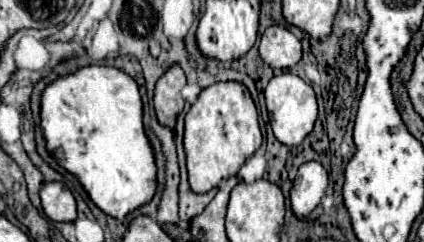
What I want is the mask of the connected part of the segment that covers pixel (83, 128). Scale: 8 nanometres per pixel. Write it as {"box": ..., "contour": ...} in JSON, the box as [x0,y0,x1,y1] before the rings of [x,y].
{"box":[40,65,156,219],"contour":[[[88,65],[56,77],[40,95],[40,129],[48,153],[68,173],[76,175],[88,197],[106,215],[124,219],[136,207],[148,203],[156,191],[156,163],[142,125],[142,101],[136,81],[116,67]]]}

